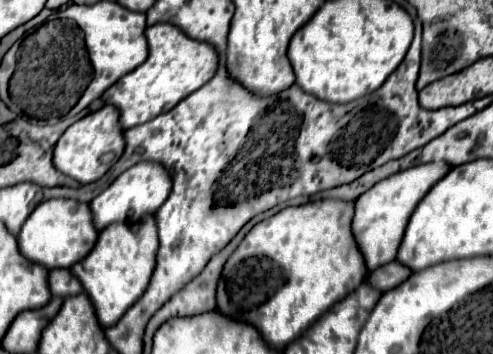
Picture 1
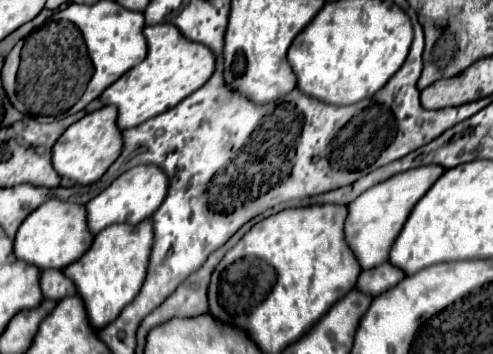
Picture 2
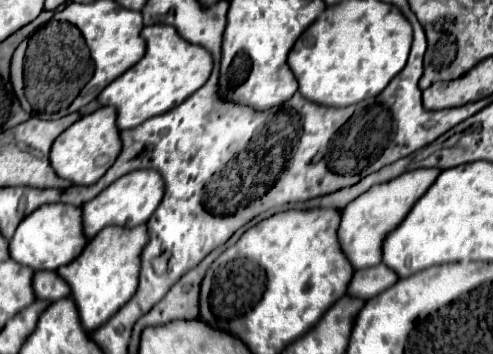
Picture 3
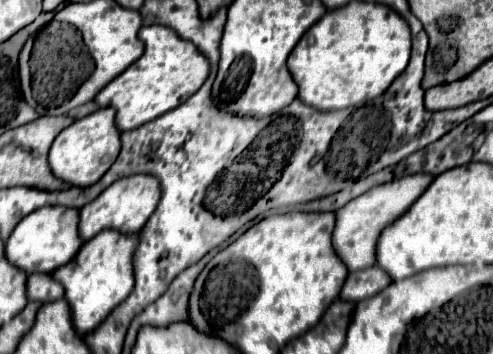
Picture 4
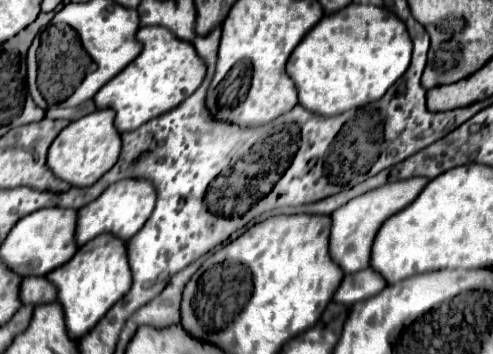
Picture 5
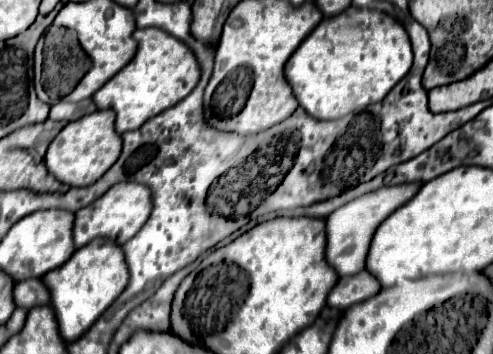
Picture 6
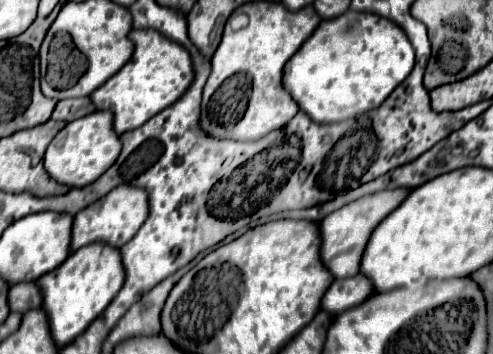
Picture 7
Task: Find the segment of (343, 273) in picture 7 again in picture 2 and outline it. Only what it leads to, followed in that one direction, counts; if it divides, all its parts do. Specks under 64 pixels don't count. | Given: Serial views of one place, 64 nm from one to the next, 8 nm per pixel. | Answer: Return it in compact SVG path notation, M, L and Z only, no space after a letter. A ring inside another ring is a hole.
M438 164L412 168L408 172L396 174L390 180L384 180L384 182L372 186L364 194L360 194L352 204L348 204L350 212L348 212L346 228L344 228L346 242L352 248L352 252L356 254L356 258L364 270L376 268L376 266L388 262L390 248L396 242L396 236L400 234L404 222L408 220L412 208L442 174L444 174L444 168L440 168Z

